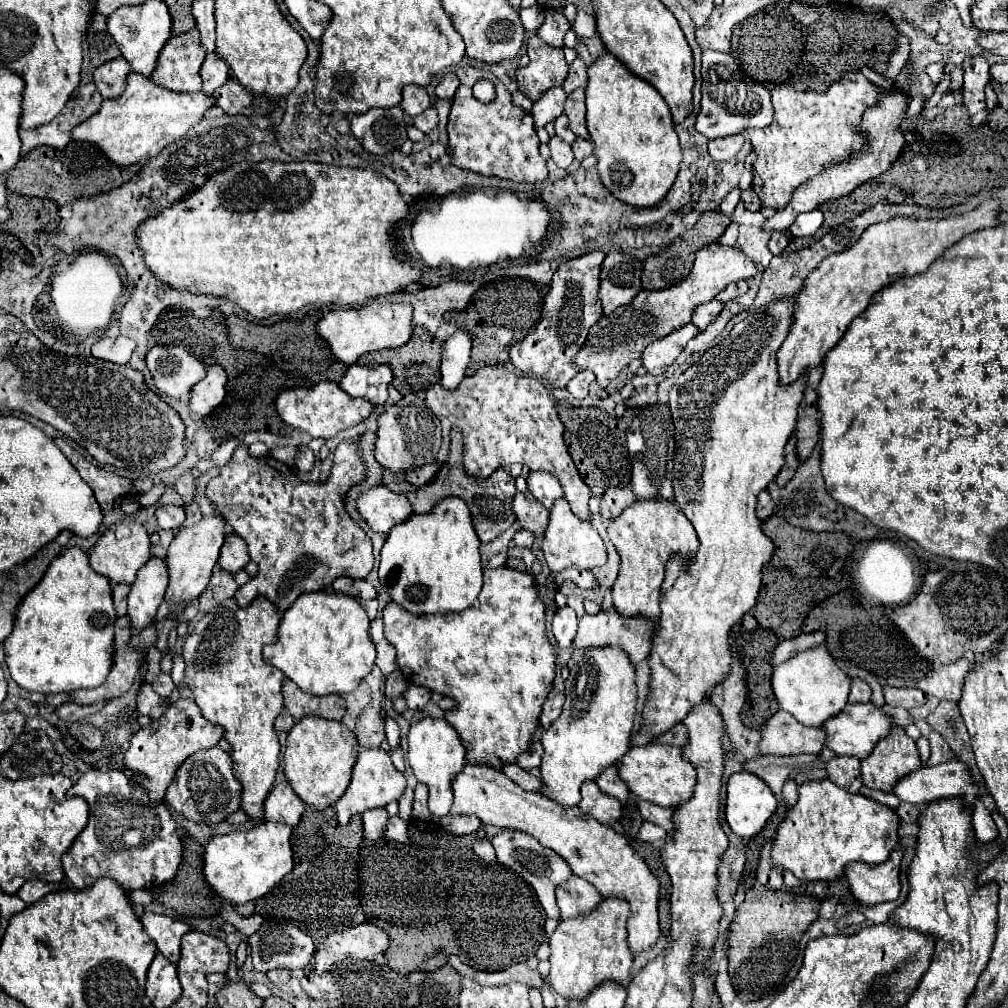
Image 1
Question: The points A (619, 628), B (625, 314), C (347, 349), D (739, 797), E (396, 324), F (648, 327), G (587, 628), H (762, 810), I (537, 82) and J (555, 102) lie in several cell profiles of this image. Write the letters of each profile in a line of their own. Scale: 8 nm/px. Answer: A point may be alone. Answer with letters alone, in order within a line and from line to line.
A G
B F
C E
D H
I
J

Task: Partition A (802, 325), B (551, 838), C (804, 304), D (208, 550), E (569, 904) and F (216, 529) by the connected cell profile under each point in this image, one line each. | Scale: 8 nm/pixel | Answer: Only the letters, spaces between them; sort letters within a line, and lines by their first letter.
A C
B
D F
E

